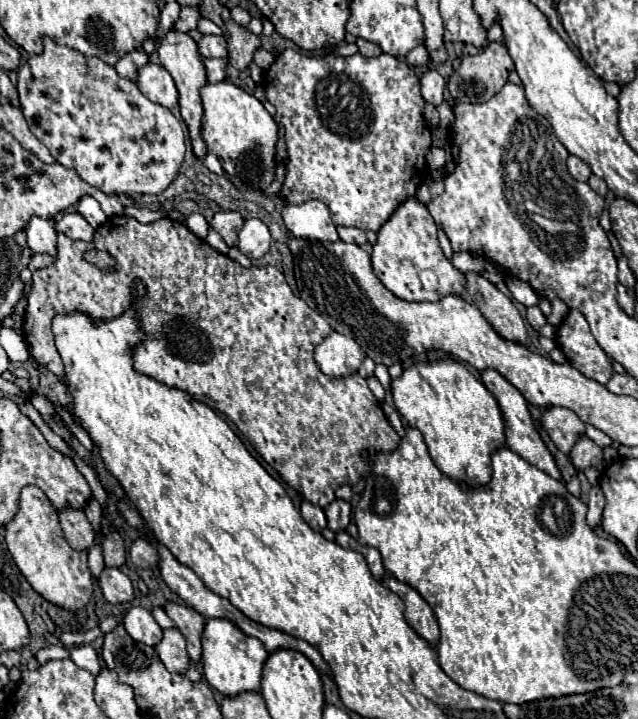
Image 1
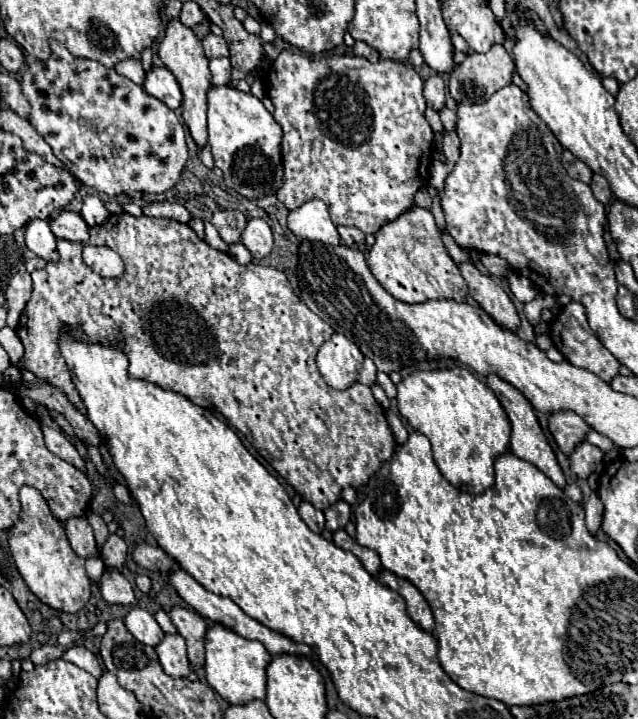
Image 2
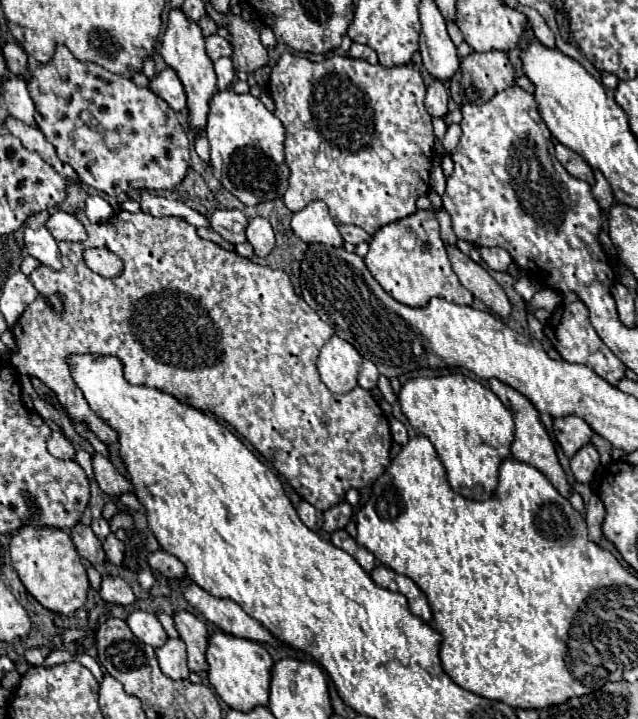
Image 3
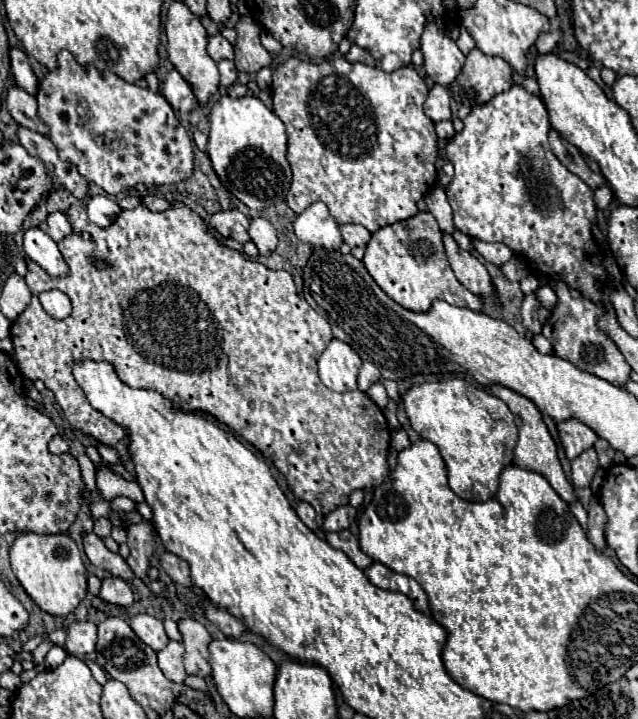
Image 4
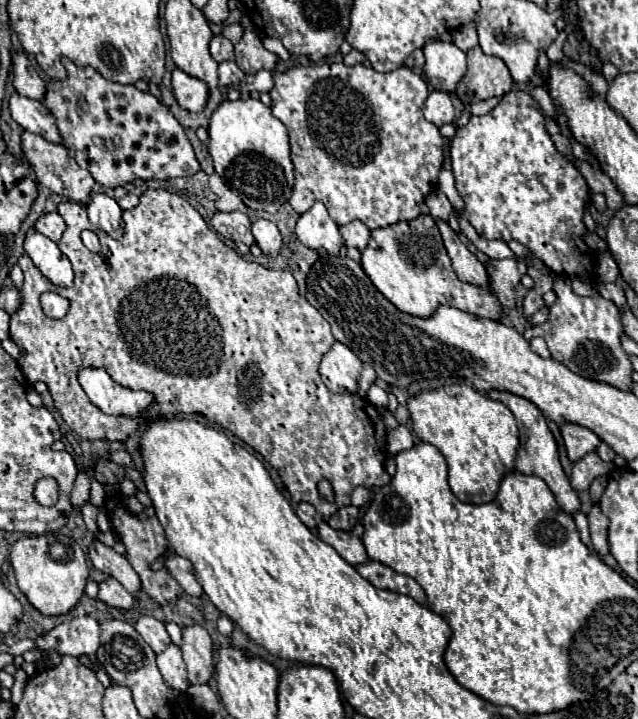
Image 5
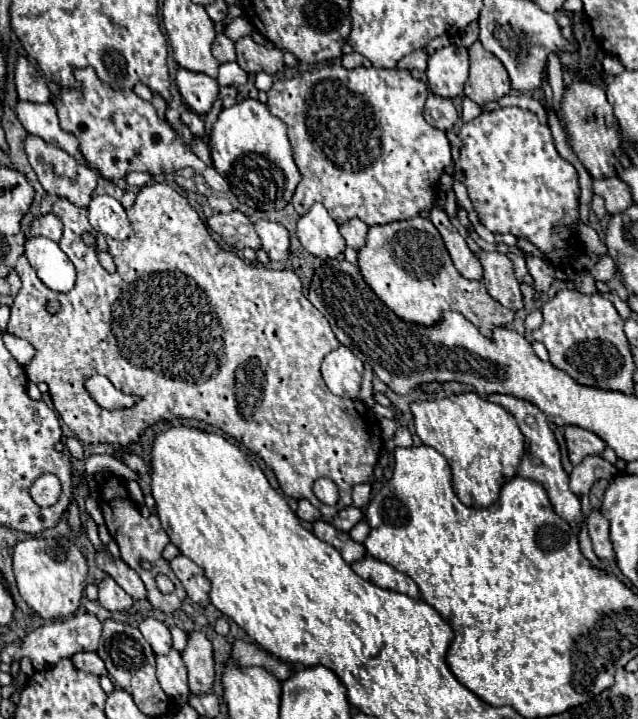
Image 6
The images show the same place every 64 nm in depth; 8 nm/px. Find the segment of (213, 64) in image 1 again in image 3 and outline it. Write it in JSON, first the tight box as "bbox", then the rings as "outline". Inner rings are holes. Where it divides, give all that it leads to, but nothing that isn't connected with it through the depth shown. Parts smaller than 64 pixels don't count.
{"bbox":[214,58,234,90],"outline":[[[218,58],[214,62],[214,72],[218,78],[218,90],[226,90],[234,80],[234,66],[230,58]]]}

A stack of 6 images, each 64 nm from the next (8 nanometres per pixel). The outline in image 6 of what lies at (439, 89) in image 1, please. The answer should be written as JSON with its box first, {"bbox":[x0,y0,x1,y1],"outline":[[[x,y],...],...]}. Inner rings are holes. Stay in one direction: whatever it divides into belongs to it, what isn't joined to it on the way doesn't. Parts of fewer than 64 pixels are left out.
{"bbox":[424,94,458,130],"outline":[[[430,94],[424,106],[424,118],[430,126],[438,130],[450,130],[458,120],[458,112],[450,98]]]}

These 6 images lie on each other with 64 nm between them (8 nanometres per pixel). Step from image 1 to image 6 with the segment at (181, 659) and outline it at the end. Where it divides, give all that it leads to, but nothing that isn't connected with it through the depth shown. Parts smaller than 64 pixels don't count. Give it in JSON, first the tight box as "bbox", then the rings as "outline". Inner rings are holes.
{"bbox":[156,648,190,702],"outline":[[[170,648],[168,654],[156,656],[156,670],[164,692],[168,692],[168,696],[172,696],[178,702],[186,702],[190,688],[186,680],[186,666],[180,652]]]}

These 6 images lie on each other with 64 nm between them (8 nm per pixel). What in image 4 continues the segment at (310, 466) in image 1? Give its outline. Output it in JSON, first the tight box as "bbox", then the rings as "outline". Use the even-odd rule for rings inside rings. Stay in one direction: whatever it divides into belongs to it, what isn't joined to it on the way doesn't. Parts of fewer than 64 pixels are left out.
{"bbox":[12,202,390,514],"outline":[[[176,202],[174,208],[166,210],[166,212],[150,212],[146,206],[138,206],[134,210],[122,210],[118,214],[118,218],[108,226],[108,228],[98,228],[96,224],[92,224],[86,216],[86,208],[82,204],[74,204],[70,210],[68,210],[68,218],[72,220],[72,226],[74,226],[74,234],[64,238],[62,242],[58,242],[58,248],[68,264],[68,274],[66,276],[50,276],[44,268],[40,268],[36,262],[32,262],[28,258],[28,274],[26,274],[26,284],[28,288],[32,290],[34,298],[30,302],[30,306],[16,318],[16,322],[12,324],[12,342],[14,342],[14,354],[12,354],[12,360],[16,362],[18,370],[30,378],[30,380],[42,380],[46,384],[46,388],[50,388],[56,396],[56,402],[60,404],[60,408],[64,410],[68,422],[84,432],[86,436],[92,436],[96,438],[98,442],[102,444],[116,444],[118,440],[122,440],[126,436],[124,428],[120,428],[118,424],[112,424],[112,420],[108,420],[106,416],[102,416],[100,412],[96,412],[90,402],[86,400],[86,396],[82,394],[82,388],[76,384],[74,376],[72,376],[72,364],[76,360],[84,360],[84,358],[90,358],[90,360],[104,360],[104,362],[110,362],[114,364],[120,380],[132,388],[150,388],[150,390],[156,390],[160,392],[162,396],[168,396],[174,404],[174,408],[180,408],[184,412],[208,412],[212,414],[216,420],[224,422],[226,426],[230,426],[236,434],[240,434],[244,440],[248,440],[254,448],[258,448],[262,452],[264,458],[272,460],[272,464],[280,470],[280,474],[286,478],[288,486],[292,488],[292,492],[296,494],[298,500],[304,500],[308,504],[312,504],[316,508],[316,512],[320,514],[328,514],[332,512],[334,508],[342,506],[342,504],[348,504],[348,496],[352,490],[356,488],[372,488],[376,484],[382,484],[384,478],[388,476],[388,462],[386,462],[386,456],[388,456],[388,450],[390,450],[390,428],[388,428],[388,422],[382,414],[382,410],[368,398],[366,392],[362,390],[352,390],[352,392],[346,392],[346,394],[338,394],[338,392],[332,392],[328,390],[320,378],[318,378],[318,370],[316,370],[316,360],[320,358],[322,350],[326,348],[328,340],[332,340],[332,330],[330,330],[330,324],[314,310],[310,308],[310,304],[298,296],[296,292],[296,286],[292,282],[292,276],[286,272],[286,270],[270,270],[266,268],[264,264],[260,262],[254,262],[254,260],[248,260],[242,252],[236,252],[236,250],[230,250],[222,244],[218,244],[216,238],[212,238],[208,232],[206,232],[206,224],[202,222],[202,218],[192,212],[188,206],[184,206],[182,202]],[[86,230],[90,232],[90,240],[84,240],[80,238],[80,232]],[[90,258],[104,258],[112,264],[112,268],[108,270],[98,270],[90,264]],[[44,290],[62,290],[70,302],[72,302],[72,312],[68,318],[64,320],[56,320],[52,318],[50,314],[44,312],[42,304],[38,302],[38,296],[40,292]]]}

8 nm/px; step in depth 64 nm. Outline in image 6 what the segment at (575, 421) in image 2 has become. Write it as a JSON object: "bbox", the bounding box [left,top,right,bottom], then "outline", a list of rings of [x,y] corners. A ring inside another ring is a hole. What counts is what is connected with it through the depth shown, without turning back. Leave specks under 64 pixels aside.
{"bbox":[564,426,606,464],"outline":[[[566,426],[564,438],[566,438],[568,456],[570,456],[570,462],[572,464],[580,464],[580,460],[584,456],[602,454],[602,450],[606,448],[604,440],[600,440],[594,432],[584,430],[580,426]]]}

